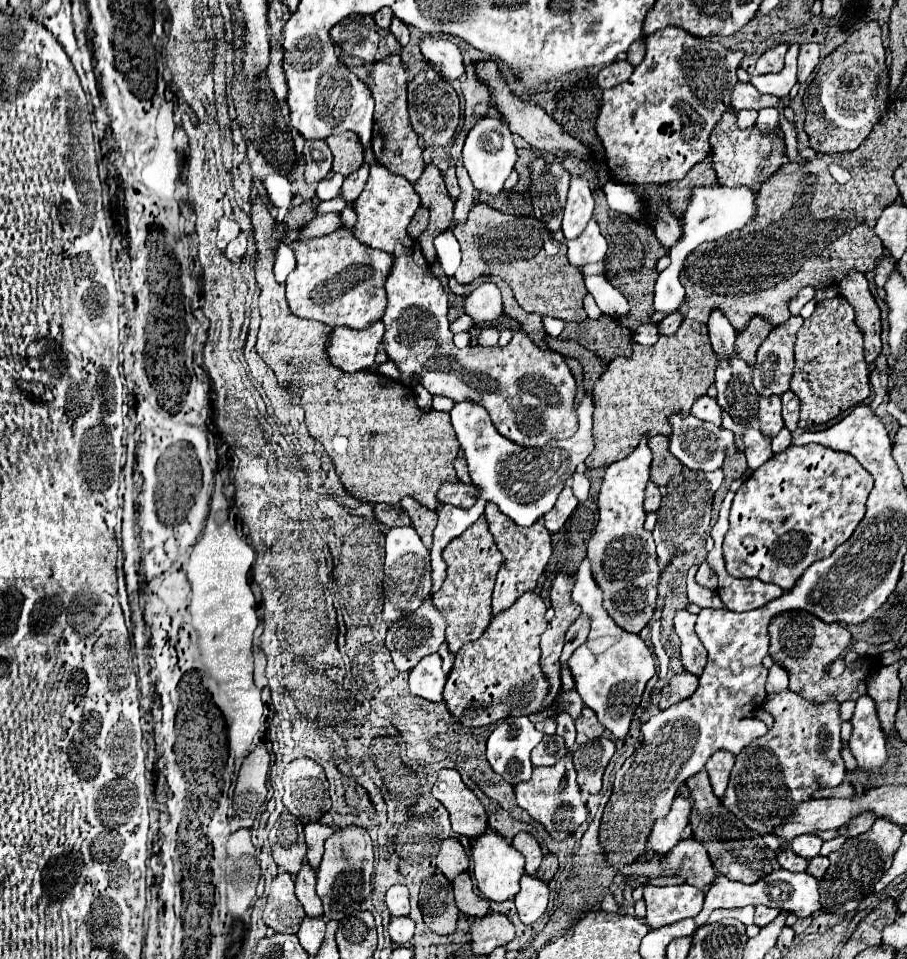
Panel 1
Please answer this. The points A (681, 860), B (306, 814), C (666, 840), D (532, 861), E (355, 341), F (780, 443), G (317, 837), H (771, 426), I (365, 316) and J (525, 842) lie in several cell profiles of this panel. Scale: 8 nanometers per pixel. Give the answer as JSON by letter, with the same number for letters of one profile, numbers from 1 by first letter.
{"A":1,"B":2,"C":3,"D":4,"E":5,"F":6,"G":7,"H":8,"I":9,"J":4}

